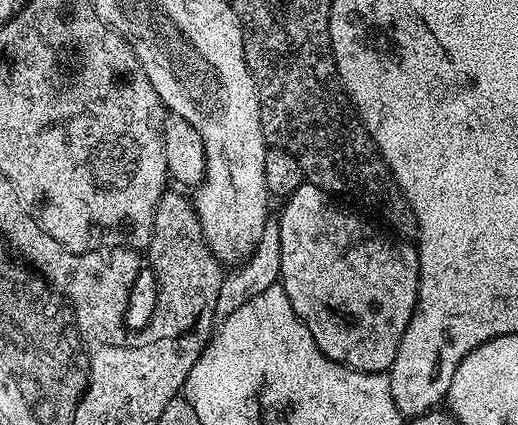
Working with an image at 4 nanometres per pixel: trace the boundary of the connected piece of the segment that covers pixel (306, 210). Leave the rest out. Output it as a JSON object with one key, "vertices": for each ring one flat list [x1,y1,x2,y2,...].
{"vertices":[[303,181,302,186,281,203,282,214,277,215,280,228,280,285,296,316,306,325,324,356,342,366,351,366,353,370,363,370,369,374,386,372,394,365,404,328,414,315,418,252,413,245,385,242,380,231,337,210,333,204,331,195,307,181]]}

